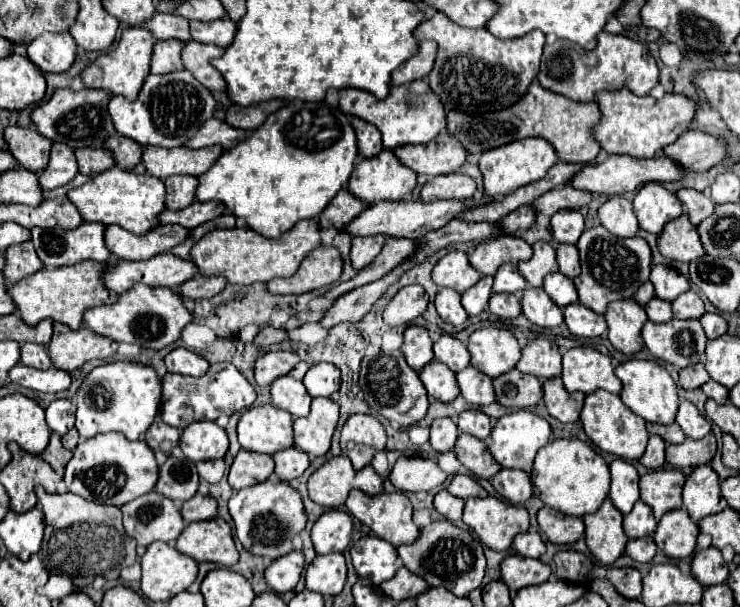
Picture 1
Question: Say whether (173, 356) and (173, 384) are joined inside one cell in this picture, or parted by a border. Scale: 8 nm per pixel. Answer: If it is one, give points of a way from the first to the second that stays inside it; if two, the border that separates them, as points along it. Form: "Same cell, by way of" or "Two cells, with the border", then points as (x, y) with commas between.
Two cells, with the border (165, 371), (170, 373), (177, 373), (178, 375), (200, 378), (208, 372), (208, 369), (210, 368), (211, 364)

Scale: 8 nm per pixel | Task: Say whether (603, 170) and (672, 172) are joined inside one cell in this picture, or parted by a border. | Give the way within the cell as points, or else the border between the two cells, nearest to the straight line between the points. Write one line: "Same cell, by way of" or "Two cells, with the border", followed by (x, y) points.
Same cell, by way of (638, 170)

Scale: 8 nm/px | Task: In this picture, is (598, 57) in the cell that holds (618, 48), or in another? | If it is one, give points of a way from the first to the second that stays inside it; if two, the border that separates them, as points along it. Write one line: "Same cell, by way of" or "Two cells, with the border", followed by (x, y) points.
Same cell, by way of (609, 57)

